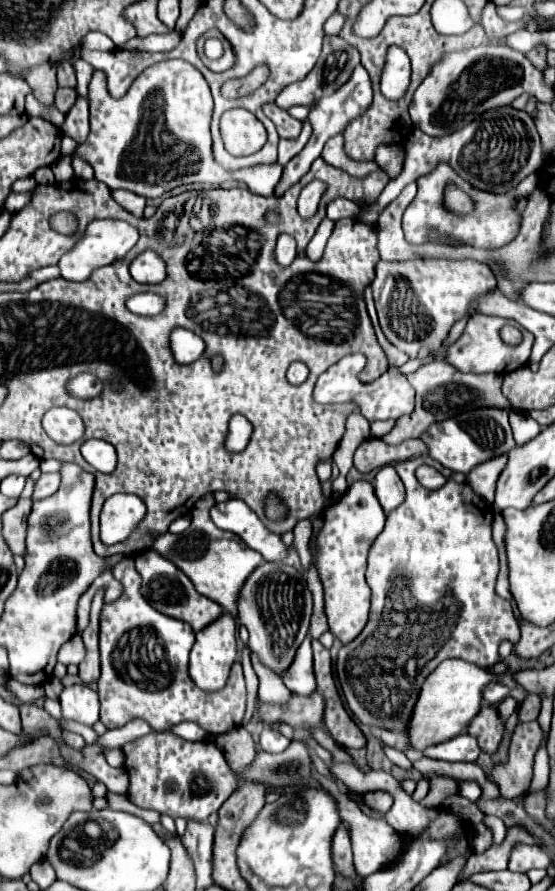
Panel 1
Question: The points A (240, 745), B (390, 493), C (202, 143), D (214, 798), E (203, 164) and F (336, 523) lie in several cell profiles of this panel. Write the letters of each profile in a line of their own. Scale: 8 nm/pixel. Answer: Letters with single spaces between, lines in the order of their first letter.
A
B
C E
D
F

